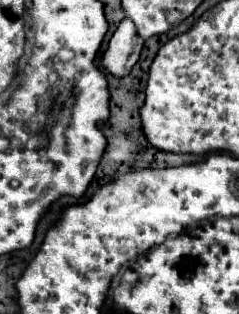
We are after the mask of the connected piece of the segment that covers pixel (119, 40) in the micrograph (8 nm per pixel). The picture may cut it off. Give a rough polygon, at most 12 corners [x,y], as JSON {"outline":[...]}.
{"outline":[[122,19],[102,57],[102,67],[124,77],[140,59],[144,39]]}

